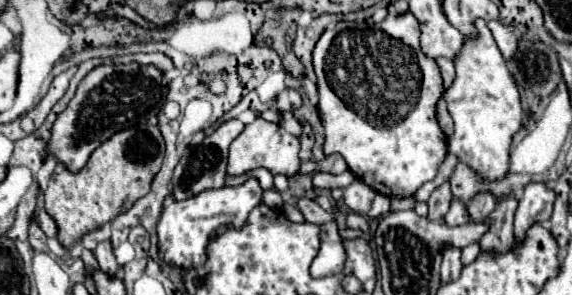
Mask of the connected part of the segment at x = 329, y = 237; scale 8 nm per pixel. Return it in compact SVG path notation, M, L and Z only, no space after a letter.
M335 222L323 224L321 226L321 248L311 264L311 276L323 278L323 276L339 274L343 270L345 260L347 260L347 254L343 248L343 240L337 232L337 224Z

